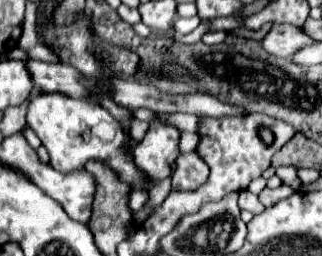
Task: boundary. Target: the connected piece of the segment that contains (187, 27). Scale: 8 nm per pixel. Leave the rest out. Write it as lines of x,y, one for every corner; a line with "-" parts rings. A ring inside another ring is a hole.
190,17
190,19
176,19
174,27
176,27
176,31
178,31
178,33
188,35
188,33
192,33
192,31
198,27
198,23
200,23
200,19
198,19
198,17

